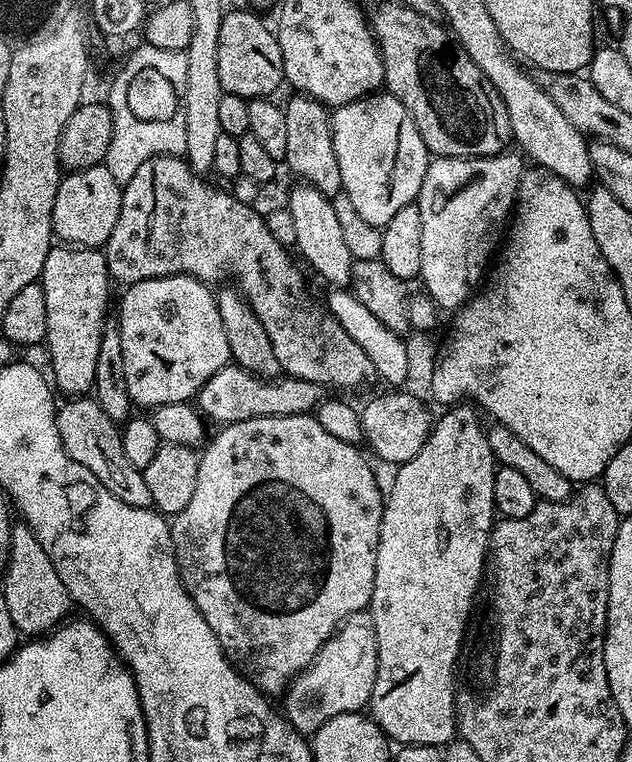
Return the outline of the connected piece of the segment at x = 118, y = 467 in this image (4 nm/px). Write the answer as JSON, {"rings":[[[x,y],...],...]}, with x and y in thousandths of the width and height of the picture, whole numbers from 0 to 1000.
{"rings":[[[150,522],[103,524],[89,537],[89,558],[104,596],[117,606],[136,612],[136,617],[142,617],[142,622],[149,622],[149,627],[155,627],[155,633],[180,648],[180,654],[199,659],[199,664],[241,667],[237,642],[231,638],[226,618],[214,614],[199,601],[185,552],[174,550]]]}

